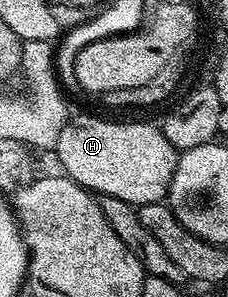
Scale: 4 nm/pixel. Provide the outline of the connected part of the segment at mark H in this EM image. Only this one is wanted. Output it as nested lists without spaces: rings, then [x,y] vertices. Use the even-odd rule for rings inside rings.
[[[78,115],[64,125],[58,138],[56,154],[62,162],[61,170],[87,191],[98,197],[120,197],[120,201],[128,201],[139,208],[149,203],[161,203],[169,196],[180,153],[168,141],[168,137],[164,137],[161,126],[154,124],[153,127],[150,123],[113,123],[110,119],[97,119],[94,115]]]

